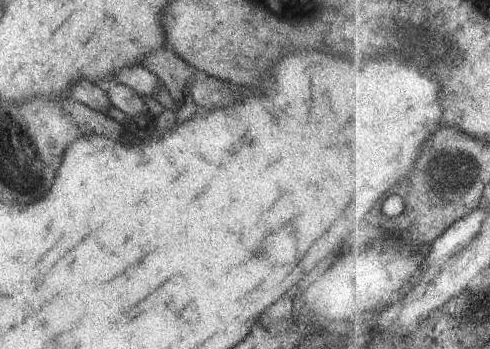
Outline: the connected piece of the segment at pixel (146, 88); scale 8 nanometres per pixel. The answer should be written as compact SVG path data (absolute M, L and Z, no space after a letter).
M143 65L120 68L120 70L116 70L114 78L116 78L116 82L120 82L124 84L124 86L135 90L139 95L150 96L152 98L162 87L166 88L166 86L160 82L160 78L158 78L156 74L152 74L152 72Z

